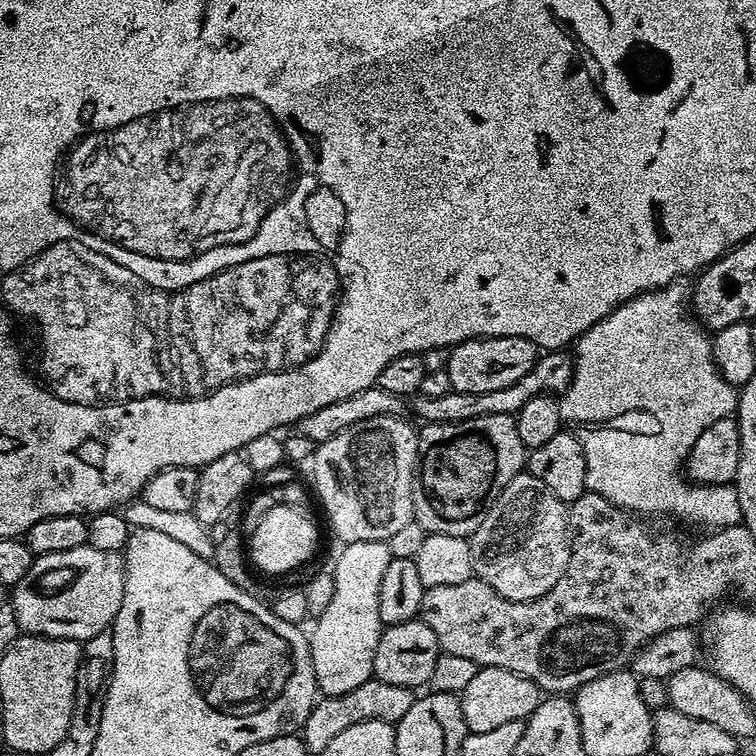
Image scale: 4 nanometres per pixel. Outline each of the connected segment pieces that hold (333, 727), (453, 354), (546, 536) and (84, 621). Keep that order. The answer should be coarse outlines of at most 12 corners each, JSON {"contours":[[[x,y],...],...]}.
{"contours":[[[375,678],[317,699],[304,723],[309,753],[377,720],[394,726],[417,693]],[[484,336],[455,345],[453,392],[514,386],[535,366],[526,338]],[[525,470],[472,532],[475,579],[507,600],[552,589],[568,509]],[[123,555],[35,557],[10,603],[21,633],[83,642],[111,629]]]}

